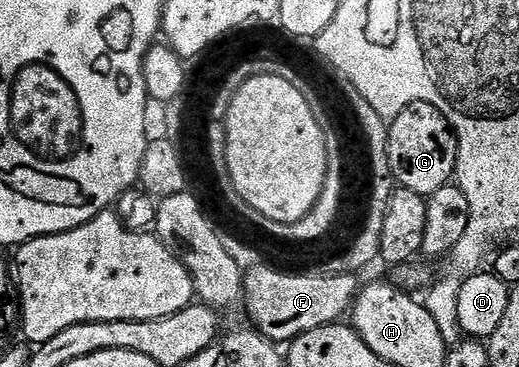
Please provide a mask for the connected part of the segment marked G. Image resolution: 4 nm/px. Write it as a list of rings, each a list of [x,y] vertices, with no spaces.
[[[416,102],[391,119],[388,128],[387,156],[393,181],[400,189],[428,196],[454,181],[457,173],[457,136],[439,108],[426,102]]]

